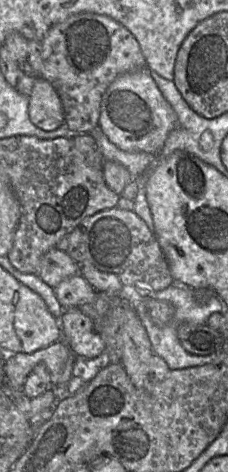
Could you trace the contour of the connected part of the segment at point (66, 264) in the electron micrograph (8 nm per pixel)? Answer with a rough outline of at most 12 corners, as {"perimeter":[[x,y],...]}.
{"perimeter":[[53,248],[41,259],[37,275],[55,288],[79,273],[79,264]]}

